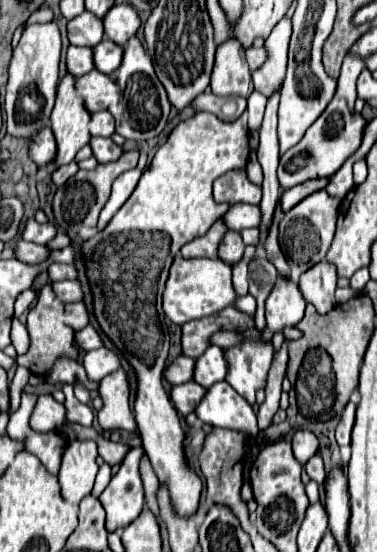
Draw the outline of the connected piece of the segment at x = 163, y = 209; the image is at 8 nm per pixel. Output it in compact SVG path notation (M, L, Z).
M206 111L178 123L108 227L80 247L94 293L94 315L102 331L114 341L116 349L130 361L138 375L134 415L146 455L158 481L168 487L172 509L184 519L198 511L202 479L188 463L178 413L162 387L162 371L170 345L164 323L166 315L162 311L162 291L168 267L180 247L206 235L208 227L228 211L228 203L214 203L212 183L228 171L246 167L250 157L247 123L247 111L232 123Z

